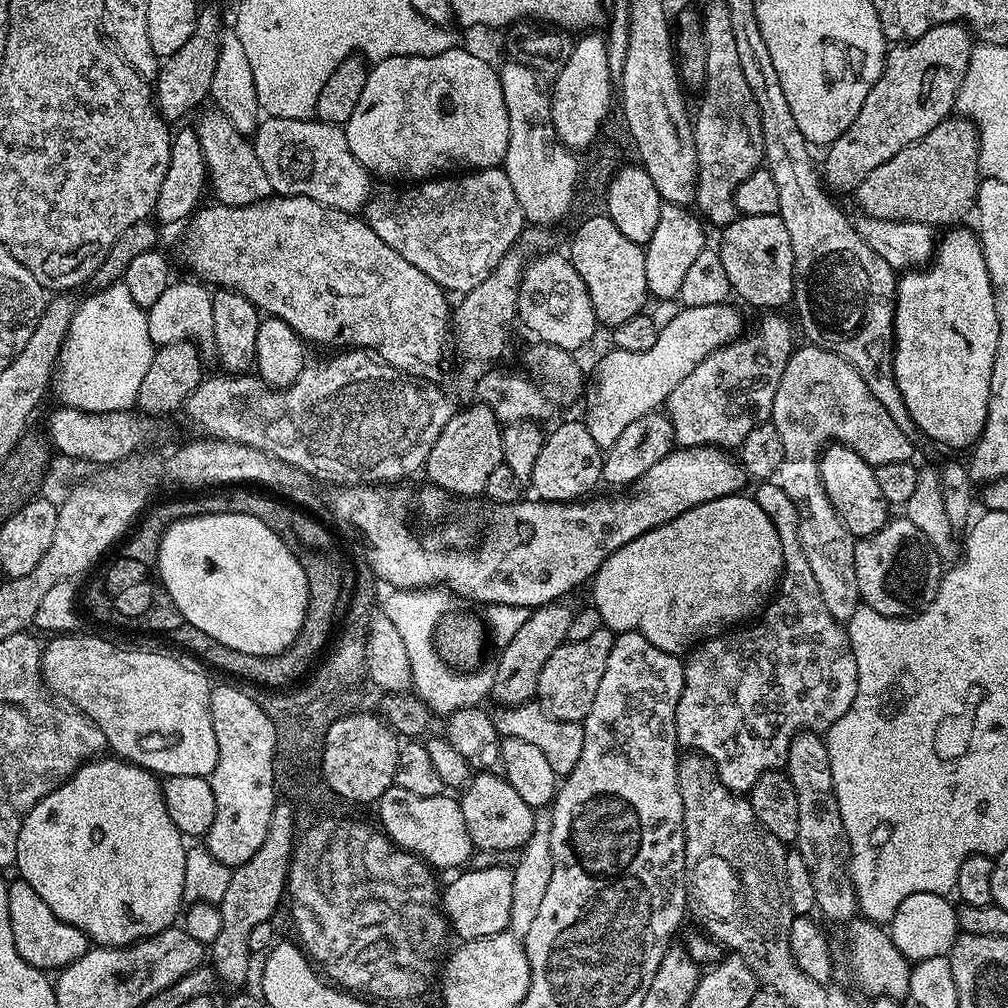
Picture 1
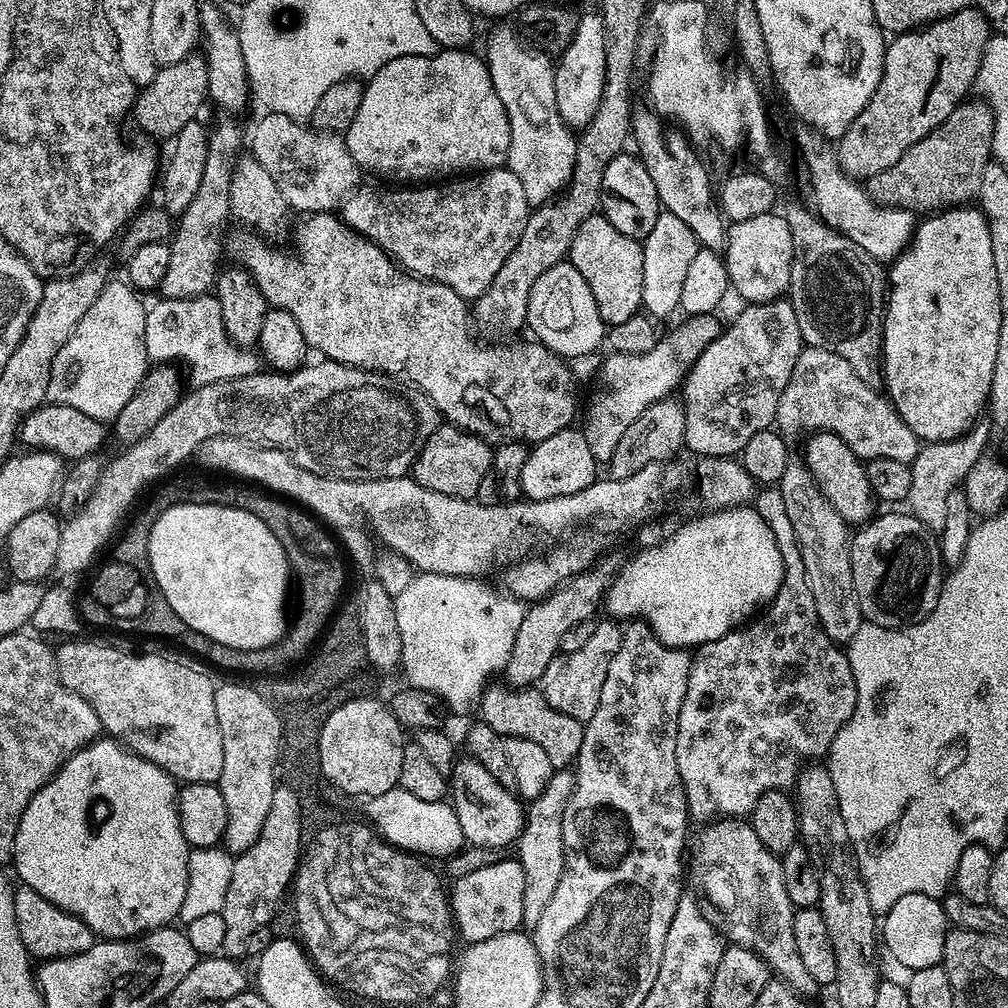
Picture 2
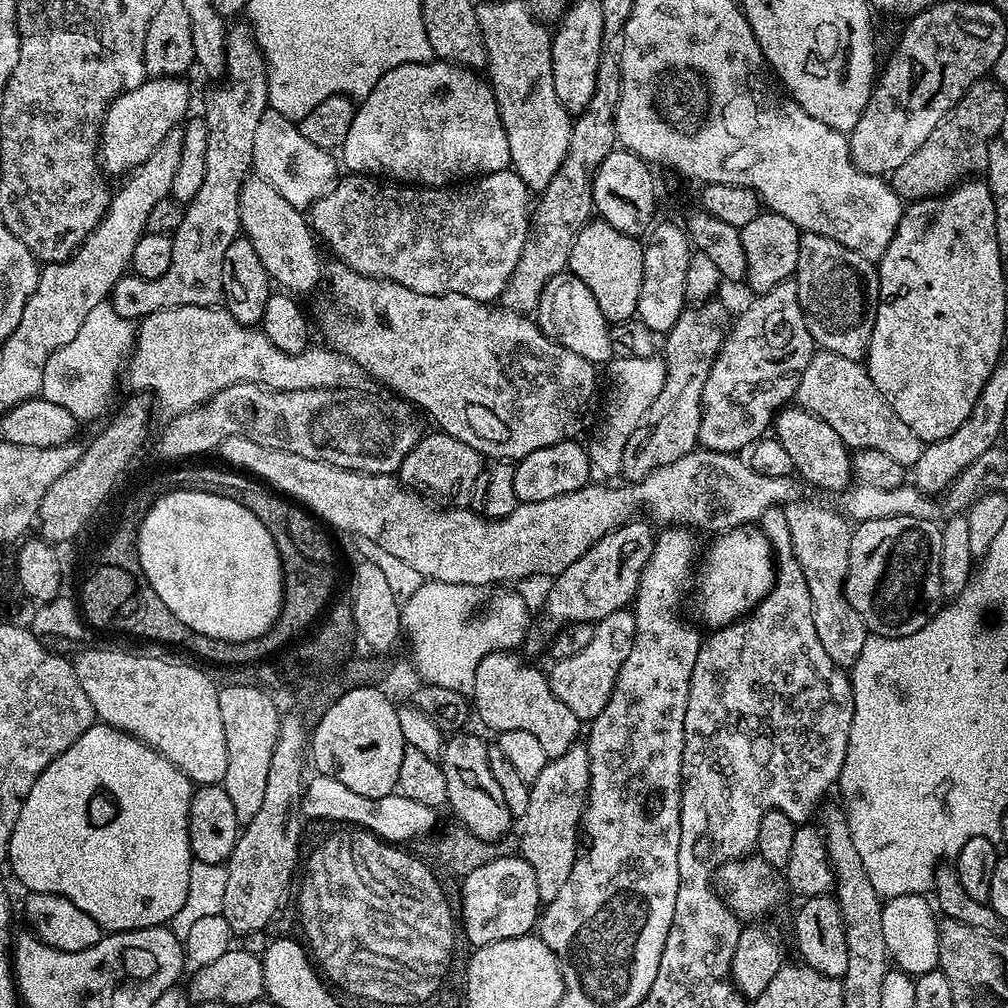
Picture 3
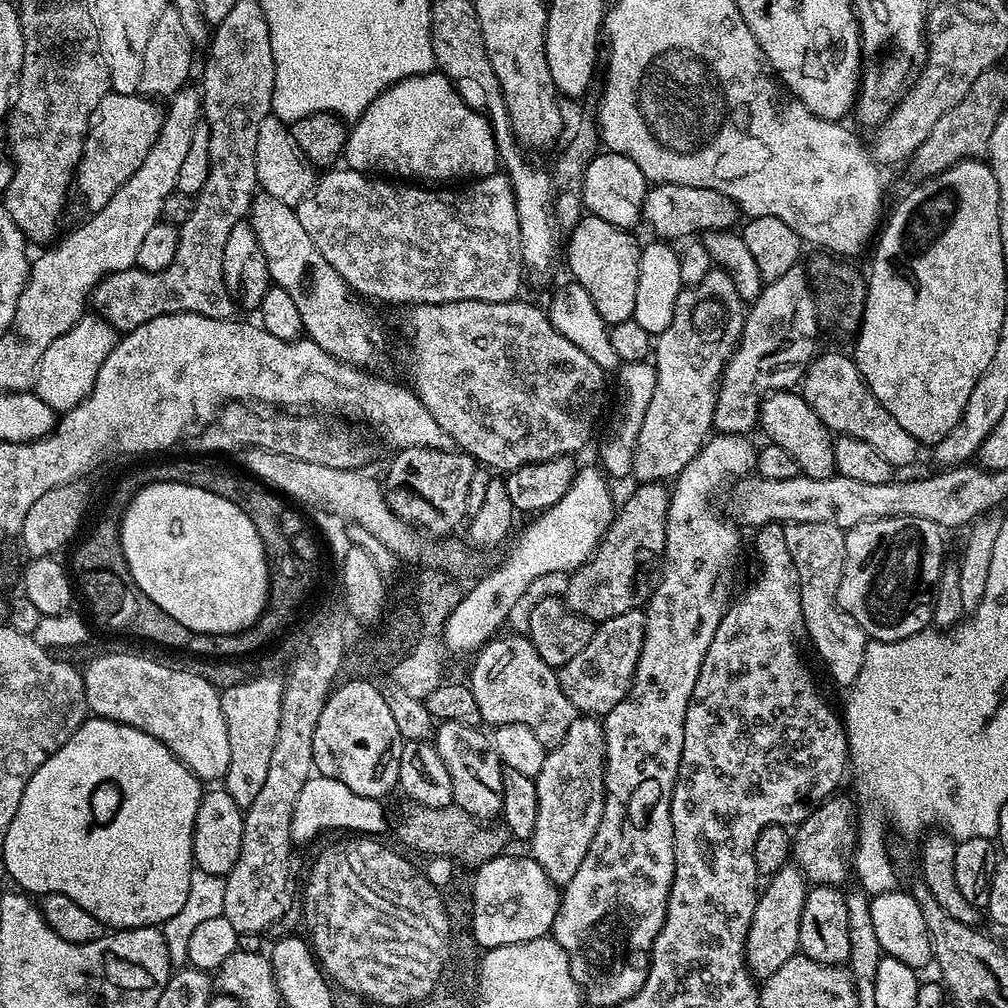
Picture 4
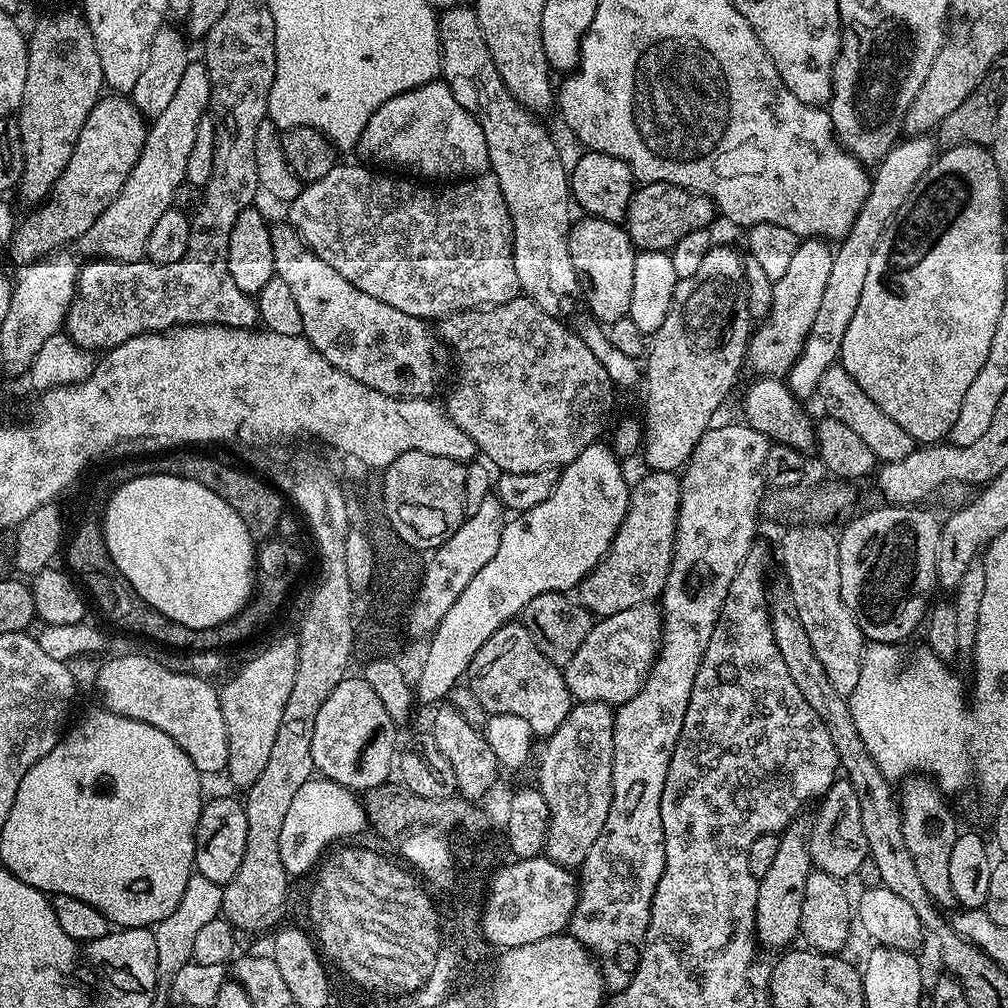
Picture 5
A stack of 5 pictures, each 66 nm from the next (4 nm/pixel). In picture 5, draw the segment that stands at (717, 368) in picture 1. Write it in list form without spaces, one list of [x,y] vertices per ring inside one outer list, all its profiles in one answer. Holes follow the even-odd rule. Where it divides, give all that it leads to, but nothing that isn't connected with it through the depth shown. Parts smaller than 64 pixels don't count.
[[[823,238],[801,239],[798,250],[794,250],[794,259],[786,269],[786,274],[782,274],[782,278],[774,281],[770,314],[755,325],[754,331],[748,338],[746,364],[749,369],[752,367],[756,374],[777,378],[787,377],[798,354],[802,354],[806,334],[810,334],[810,326],[814,326],[814,314],[818,314],[818,306],[822,306],[822,290],[826,290],[826,282],[830,279],[833,251],[833,245]]]

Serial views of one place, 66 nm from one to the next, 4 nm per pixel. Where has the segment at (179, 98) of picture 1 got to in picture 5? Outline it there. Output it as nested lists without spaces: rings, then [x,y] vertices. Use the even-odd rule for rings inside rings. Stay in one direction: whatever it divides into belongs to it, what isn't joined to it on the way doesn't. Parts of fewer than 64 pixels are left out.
[[[108,94],[101,98],[90,110],[86,122],[82,126],[82,134],[78,134],[78,142],[74,146],[74,154],[70,154],[70,162],[66,162],[66,170],[57,178],[56,185],[48,194],[48,199],[43,201],[35,209],[36,212],[29,220],[24,220],[15,225],[11,240],[8,241],[7,255],[12,255],[16,266],[33,264],[36,260],[42,260],[45,256],[61,251],[65,246],[75,245],[94,226],[94,222],[104,213],[106,206],[118,198],[126,178],[130,178],[130,170],[138,162],[138,158],[144,149],[144,143],[148,137],[149,125],[146,118],[132,104],[131,99],[121,98],[116,94]]]

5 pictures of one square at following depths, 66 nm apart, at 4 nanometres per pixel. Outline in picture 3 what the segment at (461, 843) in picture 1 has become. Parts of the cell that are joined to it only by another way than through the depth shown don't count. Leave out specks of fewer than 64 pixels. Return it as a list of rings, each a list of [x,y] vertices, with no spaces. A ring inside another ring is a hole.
[[[313,775],[307,781],[306,787],[302,793],[302,812],[305,817],[313,816],[316,820],[345,820],[343,823],[348,826],[359,826],[389,842],[404,842],[400,840],[416,840],[419,836],[424,836],[436,824],[437,809],[430,806],[422,806],[422,802],[413,802],[411,798],[399,794],[383,796],[375,800],[366,798],[362,794],[354,794],[354,790],[346,790],[342,782],[338,782],[329,776]]]

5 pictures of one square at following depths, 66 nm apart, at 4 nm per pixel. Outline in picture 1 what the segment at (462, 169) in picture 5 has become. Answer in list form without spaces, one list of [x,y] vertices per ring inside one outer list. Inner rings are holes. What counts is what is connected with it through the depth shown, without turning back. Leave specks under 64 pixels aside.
[[[457,46],[433,56],[395,56],[394,58],[375,61],[368,69],[366,86],[362,90],[362,94],[358,94],[358,106],[354,106],[354,114],[350,114],[350,118],[347,124],[343,125],[343,129],[354,158],[373,177],[389,176],[392,182],[424,182],[429,178],[439,177],[449,170],[459,169],[456,168],[459,164],[464,167],[461,168],[464,170],[479,170],[503,165],[506,146],[510,138],[510,118],[506,110],[506,102],[502,98],[502,82],[500,81],[499,71],[495,67],[491,68],[482,57],[467,52],[463,46]]]

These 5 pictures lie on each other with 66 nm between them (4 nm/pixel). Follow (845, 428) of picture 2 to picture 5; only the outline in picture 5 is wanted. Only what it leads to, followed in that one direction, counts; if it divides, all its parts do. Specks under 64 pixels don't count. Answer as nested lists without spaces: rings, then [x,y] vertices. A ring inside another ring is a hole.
[[[833,366],[826,370],[826,374],[822,374],[818,400],[824,403],[823,411],[827,415],[838,418],[838,422],[846,422],[846,426],[850,426],[850,430],[854,430],[854,434],[858,434],[858,438],[862,438],[862,442],[866,442],[866,446],[874,450],[877,461],[901,460],[912,452],[912,436],[906,434],[906,430],[902,430],[902,426],[894,422],[894,418],[882,414],[882,410],[874,406],[870,394],[866,394],[866,390],[862,390],[862,386],[858,386],[858,382],[854,382],[854,378],[850,378],[844,368]]]

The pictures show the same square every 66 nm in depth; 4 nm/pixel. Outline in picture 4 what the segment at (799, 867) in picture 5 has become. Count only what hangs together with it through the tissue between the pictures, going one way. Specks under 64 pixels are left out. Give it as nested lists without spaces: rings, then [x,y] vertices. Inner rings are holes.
[[[789,862],[772,876],[767,877],[765,886],[757,895],[754,906],[754,918],[750,922],[750,930],[746,938],[744,957],[748,963],[748,971],[757,981],[763,982],[774,974],[774,970],[790,962],[790,958],[800,952],[798,930],[802,922],[802,906],[806,902],[806,894],[810,887],[804,875],[795,863]]]

